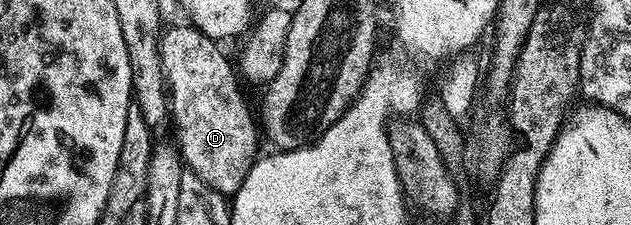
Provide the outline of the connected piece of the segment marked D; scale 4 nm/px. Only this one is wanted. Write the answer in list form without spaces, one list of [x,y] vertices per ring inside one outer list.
[[[187,23],[167,29],[159,34],[161,71],[164,72],[166,93],[170,98],[170,115],[174,120],[174,127],[176,123],[180,139],[178,148],[183,164],[219,193],[235,195],[244,186],[246,175],[250,175],[250,167],[258,160],[257,122],[256,125],[252,122],[252,117],[244,106],[244,97],[236,83],[236,73],[232,70],[227,55],[220,50],[223,48],[217,42],[211,41],[205,33]]]

